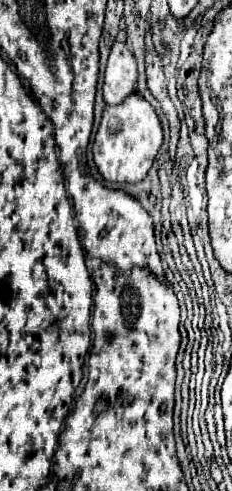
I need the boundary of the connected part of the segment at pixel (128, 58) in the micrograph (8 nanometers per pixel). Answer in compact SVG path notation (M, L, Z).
M114 43L110 49L110 57L106 63L104 77L104 101L108 105L120 105L128 95L136 89L136 59L132 51L124 43Z

